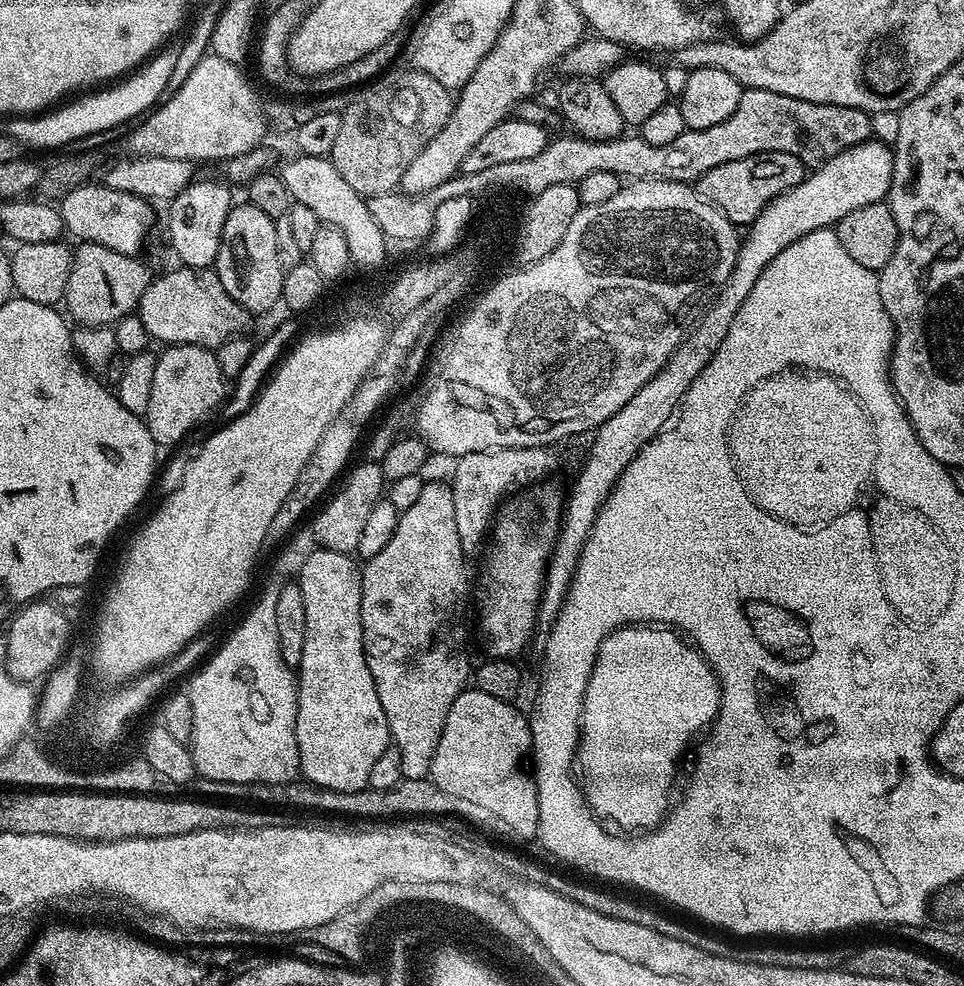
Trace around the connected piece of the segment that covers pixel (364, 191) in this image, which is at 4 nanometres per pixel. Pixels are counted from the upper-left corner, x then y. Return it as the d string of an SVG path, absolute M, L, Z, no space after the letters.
M415 66L400 67L363 85L340 112L342 126L330 159L334 170L365 198L397 191L406 166L446 126L452 113L454 96L449 88Z

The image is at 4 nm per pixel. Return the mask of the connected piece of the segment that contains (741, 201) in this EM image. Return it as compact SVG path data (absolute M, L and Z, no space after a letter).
M763 152L762 154L754 154L750 158L738 158L738 162L722 162L722 166L714 166L714 170L702 174L702 178L695 181L694 187L696 191L699 192L708 203L715 206L730 223L737 226L747 226L756 221L758 214L762 214L762 210L771 200L778 198L786 190L798 186L798 182L802 182L805 175L806 166L801 160L794 158L794 154Z

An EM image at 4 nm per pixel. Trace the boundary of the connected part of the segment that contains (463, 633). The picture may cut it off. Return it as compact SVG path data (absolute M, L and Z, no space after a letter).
M429 479L422 486L422 495L410 506L410 510L401 512L398 527L395 528L390 543L374 558L363 561L360 577L362 578L362 638L366 662L378 690L378 702L382 702L382 714L386 714L388 734L391 743L402 757L402 774L405 780L423 780L431 773L434 762L434 750L438 750L438 738L442 738L442 726L446 726L446 714L454 706L454 698L470 684L470 664L468 668L468 628L464 625L464 611L468 608L468 568L458 538L458 525L454 522L454 494L451 483Z

